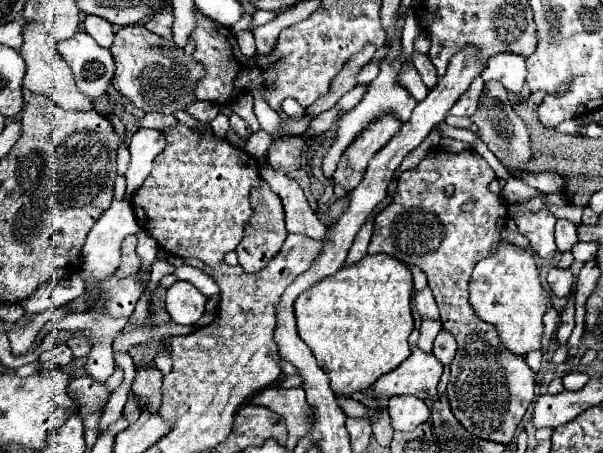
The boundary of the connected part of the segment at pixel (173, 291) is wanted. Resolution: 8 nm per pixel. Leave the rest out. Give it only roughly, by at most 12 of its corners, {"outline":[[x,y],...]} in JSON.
{"outline":[[189,281],[167,289],[167,311],[175,323],[195,325],[207,297]]}

